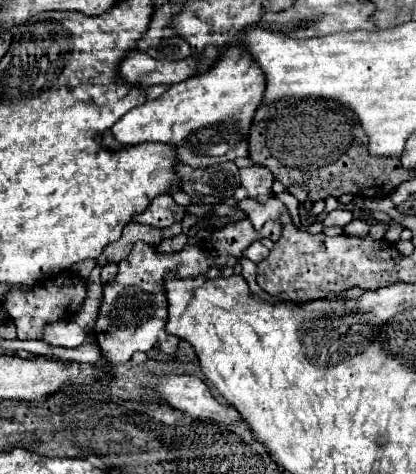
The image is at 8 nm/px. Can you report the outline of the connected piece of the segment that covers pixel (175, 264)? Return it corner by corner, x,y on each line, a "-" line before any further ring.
136,243
132,253
118,263
118,275
104,285
104,299
98,309
98,319
92,331
96,345
100,347
106,361
118,365
132,359
136,351
152,351
158,347
162,353
176,357
180,339
168,335
164,325
168,321
168,303
164,293
164,277
174,269
176,277
198,277
204,275
212,265
234,267
236,257
214,257
196,245
186,245
182,251
172,255
156,255
146,243

